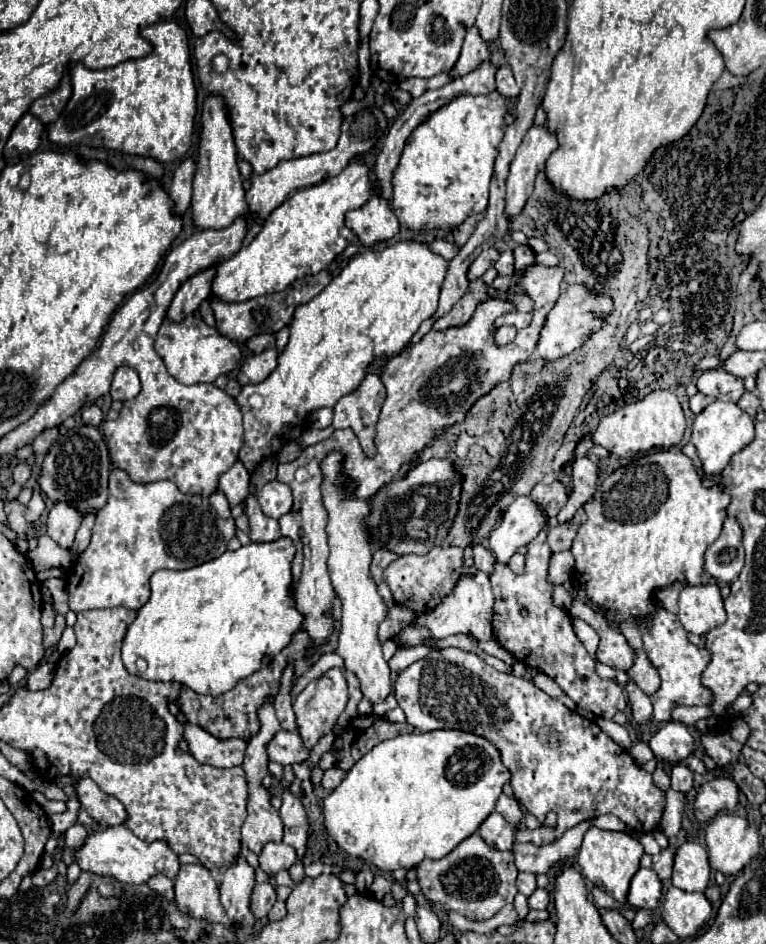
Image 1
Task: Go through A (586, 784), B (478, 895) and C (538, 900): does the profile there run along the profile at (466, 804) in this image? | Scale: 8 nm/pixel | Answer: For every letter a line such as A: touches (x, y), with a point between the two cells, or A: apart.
A: touches (474, 734)
B: touches (445, 854)
C: apart

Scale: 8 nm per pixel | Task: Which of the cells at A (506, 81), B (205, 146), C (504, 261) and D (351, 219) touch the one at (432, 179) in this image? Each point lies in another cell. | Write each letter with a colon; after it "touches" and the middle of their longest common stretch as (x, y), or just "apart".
A: touches (501, 94)
B: apart
C: apart
D: touches (394, 214)

